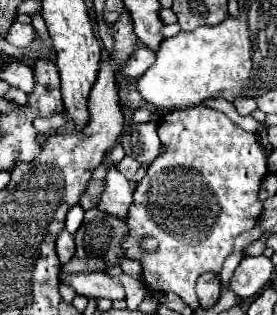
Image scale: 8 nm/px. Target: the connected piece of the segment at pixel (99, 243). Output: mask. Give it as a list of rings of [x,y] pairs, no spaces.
[[[89,209],[85,211],[85,221],[75,233],[75,245],[77,251],[69,263],[65,263],[61,269],[67,273],[85,273],[85,271],[103,271],[107,265],[117,263],[121,247],[119,243],[123,241],[123,235],[127,233],[127,225],[121,219],[111,219],[109,215],[103,215],[99,209]]]

